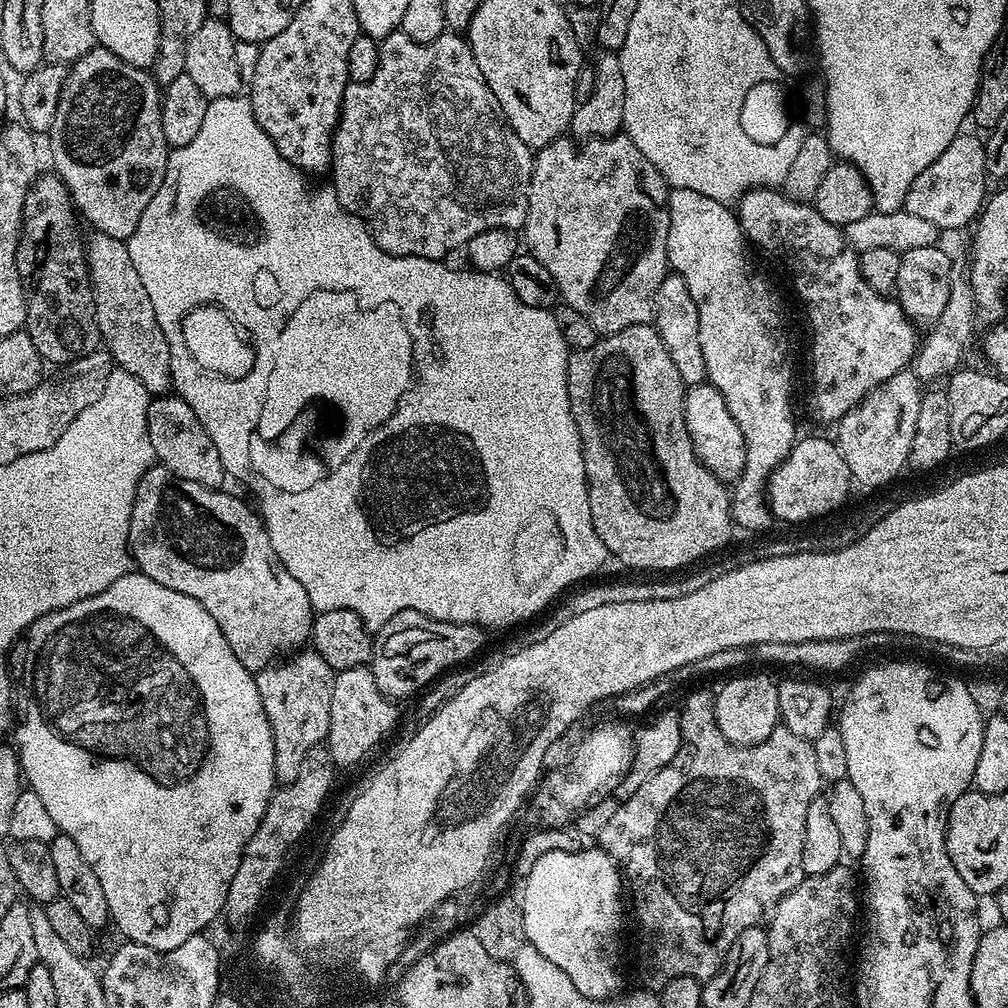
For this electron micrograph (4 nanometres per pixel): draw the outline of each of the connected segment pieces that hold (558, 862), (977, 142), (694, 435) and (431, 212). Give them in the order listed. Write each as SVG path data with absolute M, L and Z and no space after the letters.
M588 846L576 853L552 852L543 854L542 858L534 863L534 868L530 871L530 874L523 877L522 884L524 884L524 900L519 901L519 906L524 919L525 941L533 944L543 958L549 959L550 962L558 966L558 969L562 970L562 974L566 974L566 978L570 978L570 982L574 982L574 990L578 990L578 994L582 994L587 1000L606 1001L613 999L619 993L616 991L620 988L620 927L624 924L624 908L620 905L622 873L610 858L610 854L606 854L604 849L599 846L593 846L593 848Z
M961 134L914 178L914 186L910 186L910 194L906 194L903 211L915 214L925 222L934 222L937 230L944 228L964 228L979 217L985 203L984 187L990 183L986 170L986 154L984 140L981 137Z
M707 382L688 388L684 393L684 417L690 442L698 458L716 477L725 482L735 482L746 466L746 442L742 430L734 422L730 410L726 410L726 398Z
M397 30L379 41L377 72L373 78L357 84L349 83L348 89L344 92L340 120L336 124L336 133L332 136L330 187L336 193L340 205L367 226L372 234L372 240L382 250L386 250L392 256L417 256L427 260L444 260L455 248L463 249L467 246L470 238L474 238L474 234L482 234L486 230L495 228L523 229L528 213L533 159L533 149L526 147L516 137L514 130L505 120L504 113L496 105L494 94L486 86L478 70L478 62L474 62L474 54L463 35L445 30L438 38L434 38L434 42L419 44L406 38L404 32Z

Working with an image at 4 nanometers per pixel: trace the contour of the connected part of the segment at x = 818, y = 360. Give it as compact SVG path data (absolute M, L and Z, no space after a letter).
M753 188L751 192L745 192L738 201L738 219L740 229L748 237L749 245L756 247L757 244L762 251L769 252L772 256L781 256L784 259L785 266L792 271L792 284L796 287L796 292L800 295L800 300L804 303L805 310L808 311L808 324L812 327L812 396L816 399L816 416L818 419L839 422L849 410L861 404L875 388L882 386L882 382L894 378L894 374L905 371L915 361L918 355L917 325L913 324L904 315L904 311L895 299L889 298L878 290L874 290L870 286L870 282L866 282L866 278L862 278L860 258L856 249L845 240L843 231L837 225L826 222L826 218L822 218L822 214L818 214L816 207L803 200L791 200L791 198L784 195L783 191L776 188Z

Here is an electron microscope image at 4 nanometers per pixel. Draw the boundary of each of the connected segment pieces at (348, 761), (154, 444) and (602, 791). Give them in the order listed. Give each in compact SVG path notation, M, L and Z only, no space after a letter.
M371 667L351 668L336 673L334 695L330 697L330 726L326 747L337 769L352 768L396 724L396 708L378 690Z
M165 394L155 397L149 403L146 422L152 455L163 468L186 482L198 482L198 486L219 489L223 485L220 483L226 480L226 473L222 458L218 458L218 446L214 446L210 434L206 434L206 426L198 422L198 414L186 406L181 396Z
M597 719L592 726L596 732L576 748L576 756L569 755L541 775L526 807L523 809L524 824L528 830L560 828L571 825L576 817L592 804L607 800L615 793L618 782L630 770L636 738L633 729L616 720Z

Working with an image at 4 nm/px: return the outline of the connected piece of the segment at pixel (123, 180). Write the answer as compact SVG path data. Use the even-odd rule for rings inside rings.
M99 46L91 48L82 59L69 67L68 77L62 86L62 94L58 102L58 114L54 118L50 133L50 139L52 139L52 164L56 167L53 169L55 175L59 176L60 181L67 186L68 192L72 195L72 202L77 213L85 221L88 219L93 224L91 227L95 231L110 234L110 238L128 241L134 234L134 230L138 230L138 218L142 218L142 210L146 210L146 206L150 206L150 198L154 198L154 194L158 194L158 186L162 186L162 178L166 174L166 162L168 161L170 149L166 138L162 134L161 99L161 89L145 69L135 68L132 64L122 62L122 58L118 58L110 50Z

